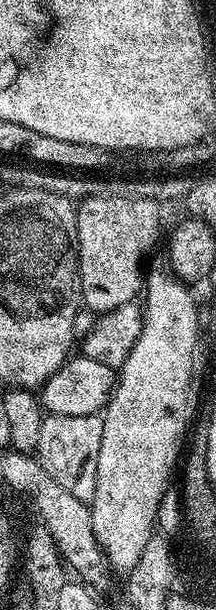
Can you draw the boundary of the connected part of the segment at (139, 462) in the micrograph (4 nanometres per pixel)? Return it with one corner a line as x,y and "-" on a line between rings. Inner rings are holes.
169,273
155,276
150,283
148,280
147,286
143,291
143,300
145,299
145,303
143,302
143,318
141,320
139,341
135,341
135,345
131,349
127,361
119,368
119,374
116,376
115,386
113,388
113,396
109,398
109,404
106,405
103,412
103,441
99,445
99,469
97,470
97,480
95,481
95,497
93,498
89,511
91,525
94,526
95,537
98,539
103,553
109,559
110,568
117,570
118,567
121,573
128,573
132,569
135,561
139,561
139,556
143,553
143,549
147,549
147,541
154,538
155,531
153,531
153,526
157,523
157,510
160,509
161,502
165,499
165,490
169,487
169,478
172,477
173,470
176,467
178,470
179,460
183,455
183,444
186,442
187,432
191,427
191,388
194,386
193,354
197,351
197,335
199,335
199,328
197,326
199,303
198,300
193,300
193,295
189,291
192,290
186,284

